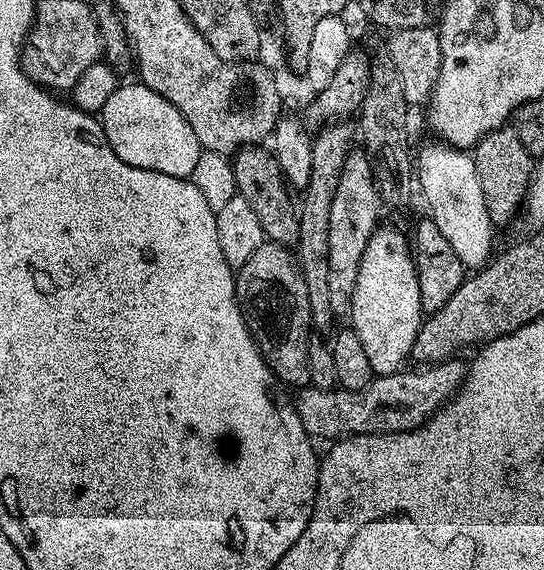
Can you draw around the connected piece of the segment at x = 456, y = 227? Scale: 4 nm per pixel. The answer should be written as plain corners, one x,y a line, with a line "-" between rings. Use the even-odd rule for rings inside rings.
431,140
428,146
417,150
417,186
427,197
429,217
453,244
457,260
468,271
475,272
487,265
493,257
491,237
497,234
491,225
491,217
485,204
485,192
481,192
481,179
477,177
475,159
470,153
456,150
439,140

